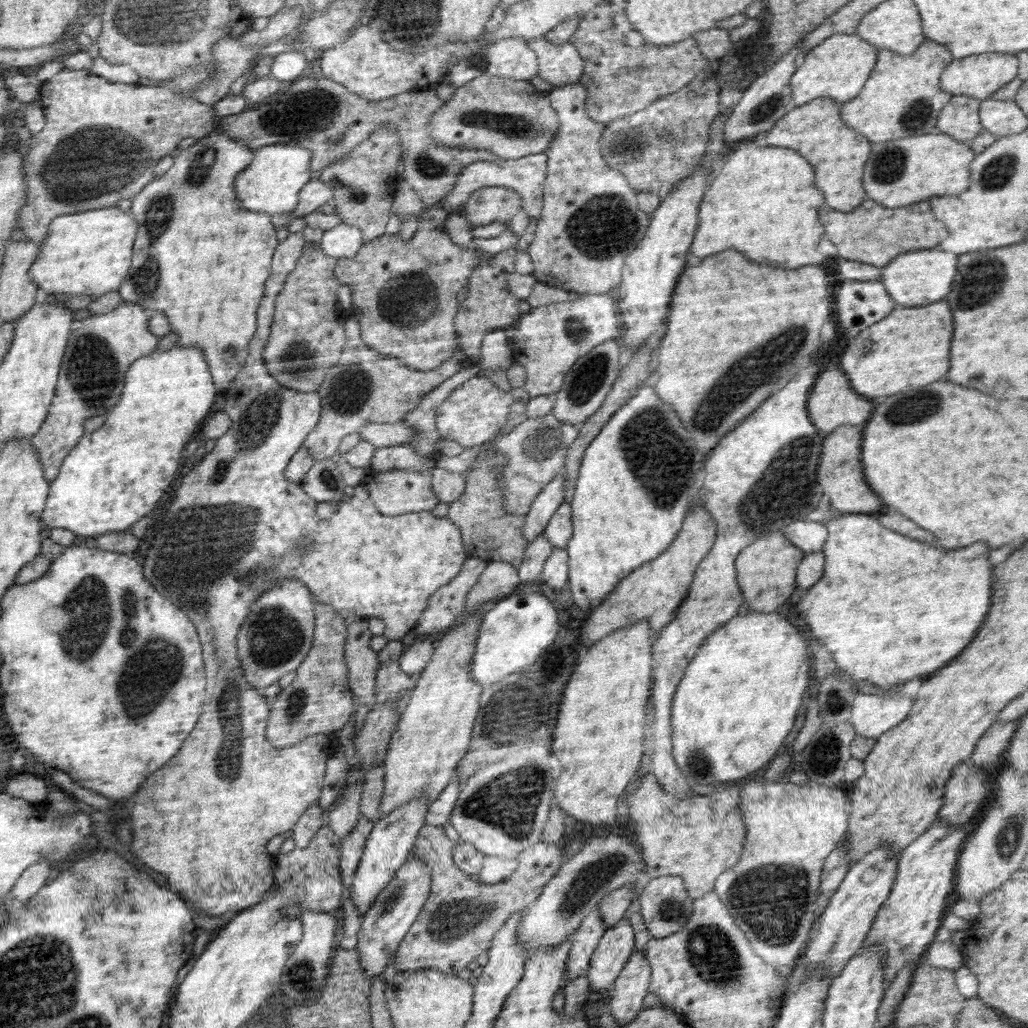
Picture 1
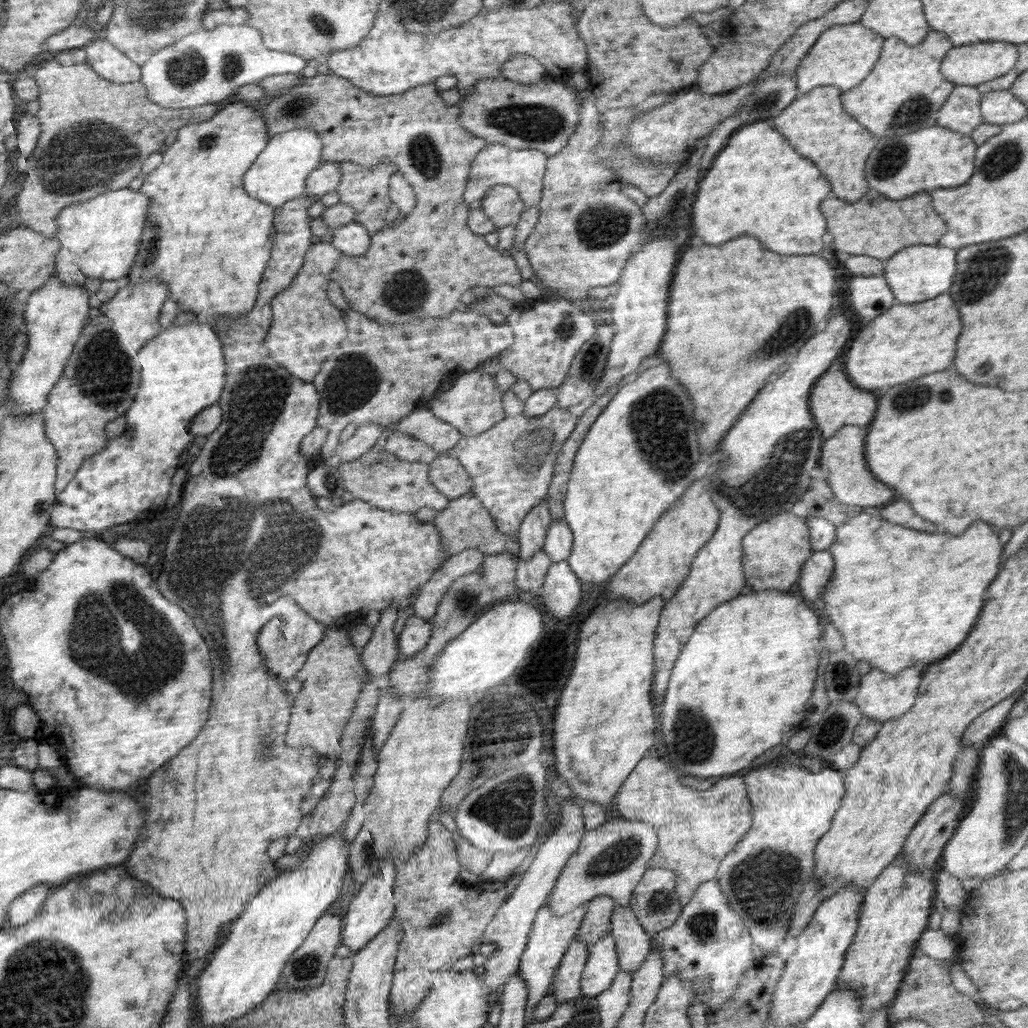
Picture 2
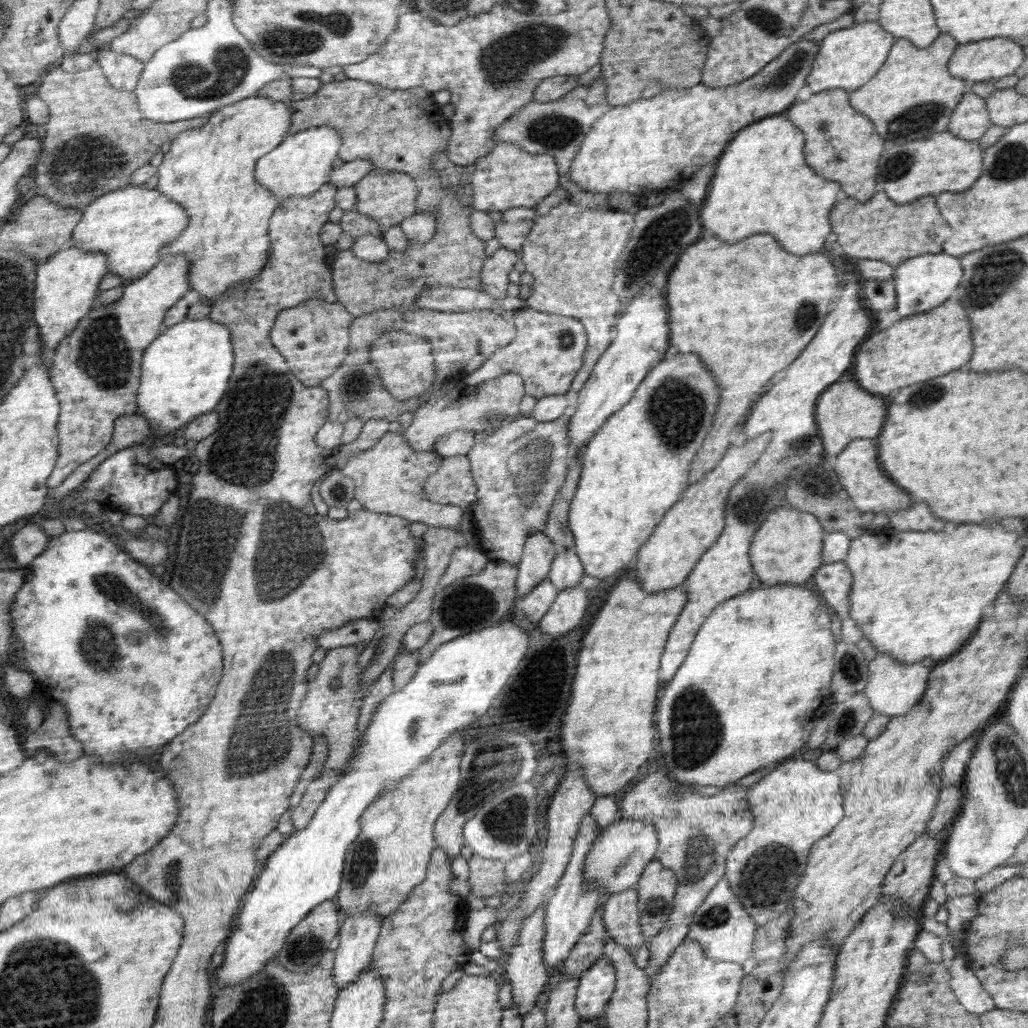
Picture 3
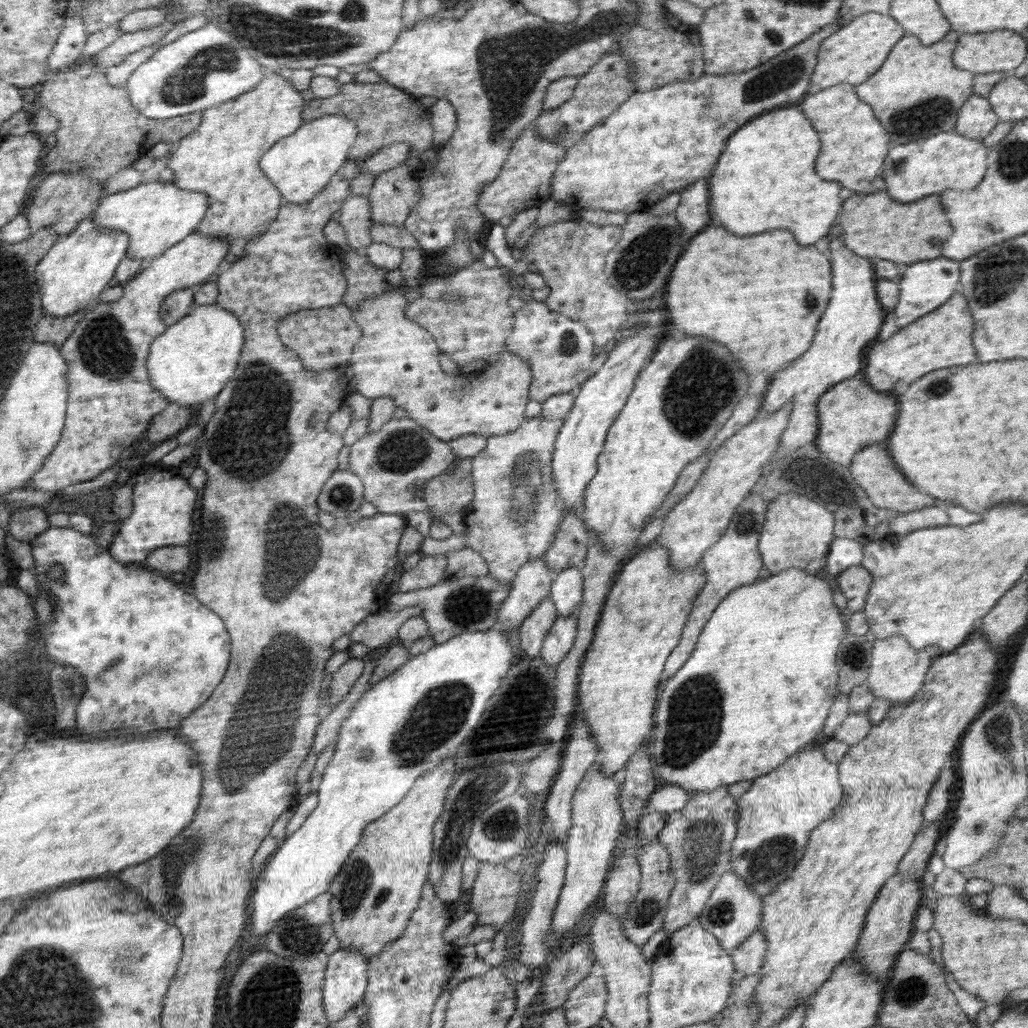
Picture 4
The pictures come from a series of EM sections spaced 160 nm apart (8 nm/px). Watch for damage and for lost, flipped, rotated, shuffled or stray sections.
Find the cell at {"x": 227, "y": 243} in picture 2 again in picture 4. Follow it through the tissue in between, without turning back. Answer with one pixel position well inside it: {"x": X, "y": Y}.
{"x": 222, "y": 158}

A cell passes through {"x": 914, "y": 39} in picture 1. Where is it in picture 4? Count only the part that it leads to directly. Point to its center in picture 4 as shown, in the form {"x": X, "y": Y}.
{"x": 916, "y": 9}

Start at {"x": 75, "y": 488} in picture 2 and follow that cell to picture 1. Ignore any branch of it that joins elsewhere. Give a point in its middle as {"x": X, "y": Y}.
{"x": 114, "y": 477}

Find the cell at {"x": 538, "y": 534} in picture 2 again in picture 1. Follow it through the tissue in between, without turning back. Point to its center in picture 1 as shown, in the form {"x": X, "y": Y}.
{"x": 552, "y": 501}

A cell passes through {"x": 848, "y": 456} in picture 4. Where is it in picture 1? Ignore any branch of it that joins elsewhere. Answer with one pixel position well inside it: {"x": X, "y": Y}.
{"x": 832, "y": 403}

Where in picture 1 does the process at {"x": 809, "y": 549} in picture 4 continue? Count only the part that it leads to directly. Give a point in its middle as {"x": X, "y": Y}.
{"x": 767, "y": 569}

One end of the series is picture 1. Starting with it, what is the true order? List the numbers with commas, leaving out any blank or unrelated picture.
1, 2, 3, 4

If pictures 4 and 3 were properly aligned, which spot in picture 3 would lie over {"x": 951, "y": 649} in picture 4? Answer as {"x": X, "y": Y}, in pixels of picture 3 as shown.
{"x": 951, "y": 649}

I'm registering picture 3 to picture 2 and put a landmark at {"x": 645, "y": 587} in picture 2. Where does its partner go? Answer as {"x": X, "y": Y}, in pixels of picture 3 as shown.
{"x": 648, "y": 593}

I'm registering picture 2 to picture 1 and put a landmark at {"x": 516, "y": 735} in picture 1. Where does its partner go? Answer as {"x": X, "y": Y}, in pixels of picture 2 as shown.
{"x": 513, "y": 729}

